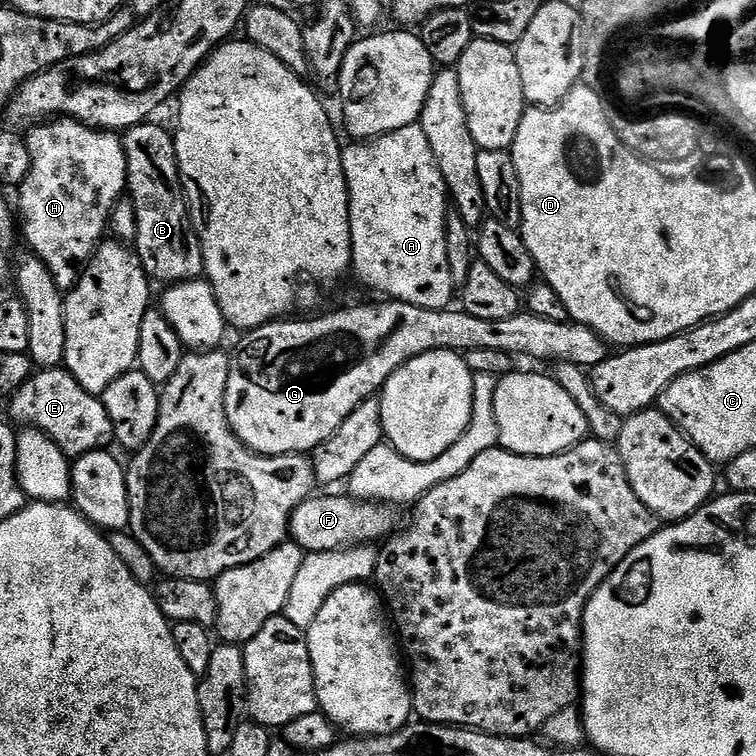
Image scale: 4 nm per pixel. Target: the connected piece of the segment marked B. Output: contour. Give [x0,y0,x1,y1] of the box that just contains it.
[123,122,204,286]

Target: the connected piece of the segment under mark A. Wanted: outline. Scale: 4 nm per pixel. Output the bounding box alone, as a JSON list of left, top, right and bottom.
[342,123,454,310]

